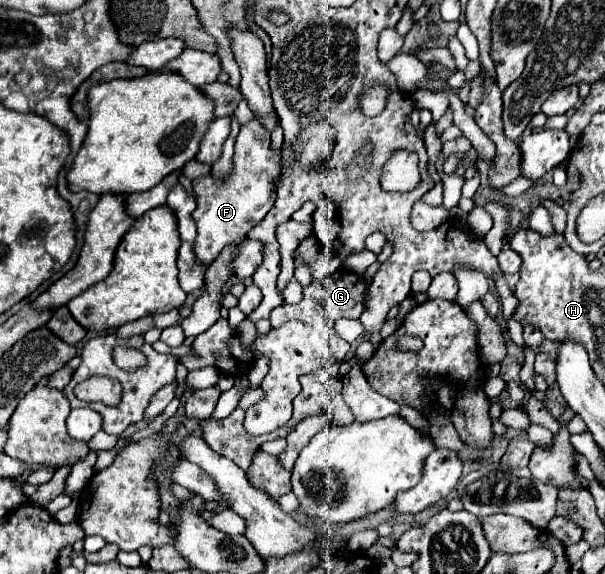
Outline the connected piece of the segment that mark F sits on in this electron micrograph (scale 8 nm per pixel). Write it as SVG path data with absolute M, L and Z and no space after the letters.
M258 119L246 123L236 137L234 147L234 173L224 183L214 183L212 175L194 181L196 211L192 213L198 237L194 243L194 253L200 261L210 265L224 245L238 243L248 235L248 231L260 223L276 201L276 179L280 171L280 155L270 149L270 133L260 125Z

